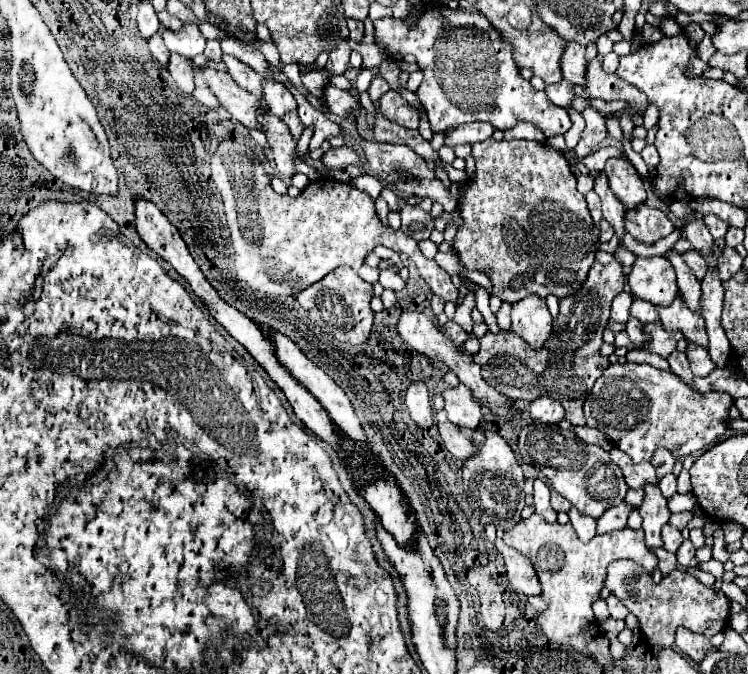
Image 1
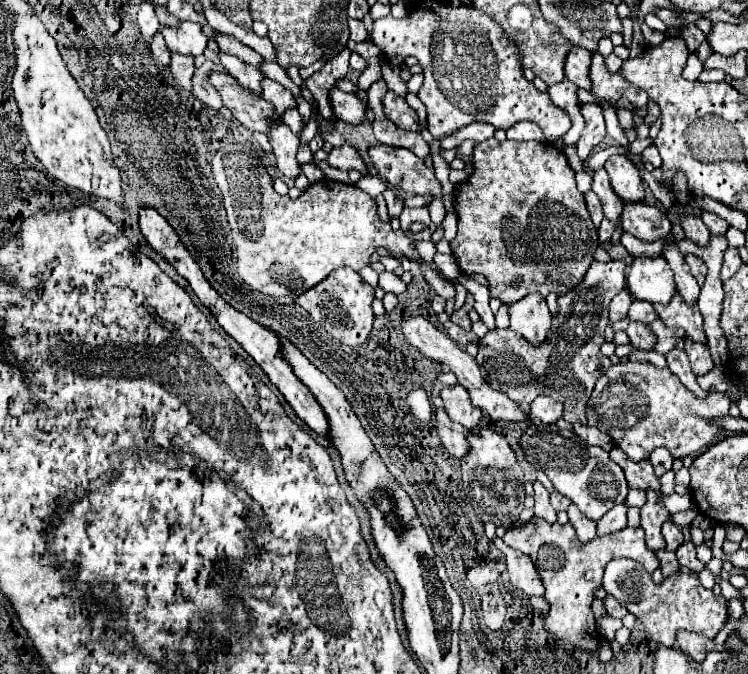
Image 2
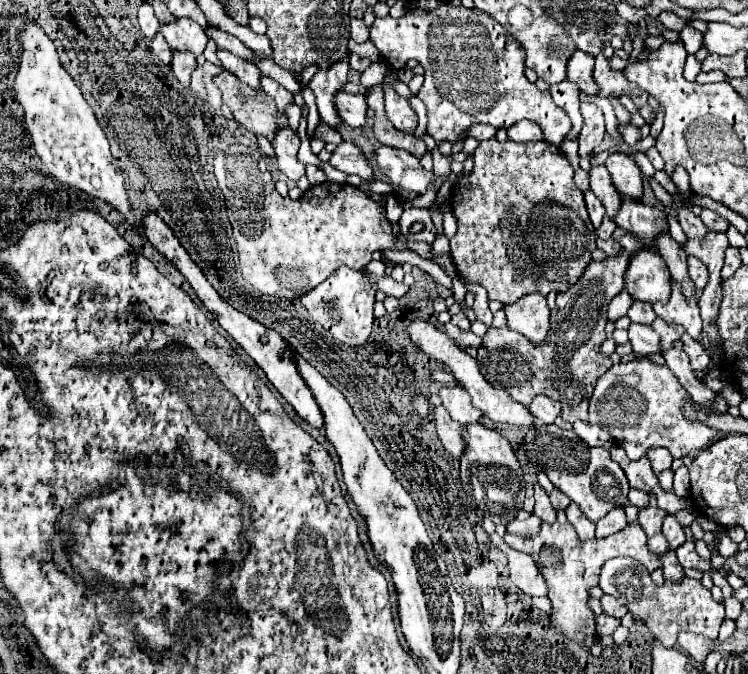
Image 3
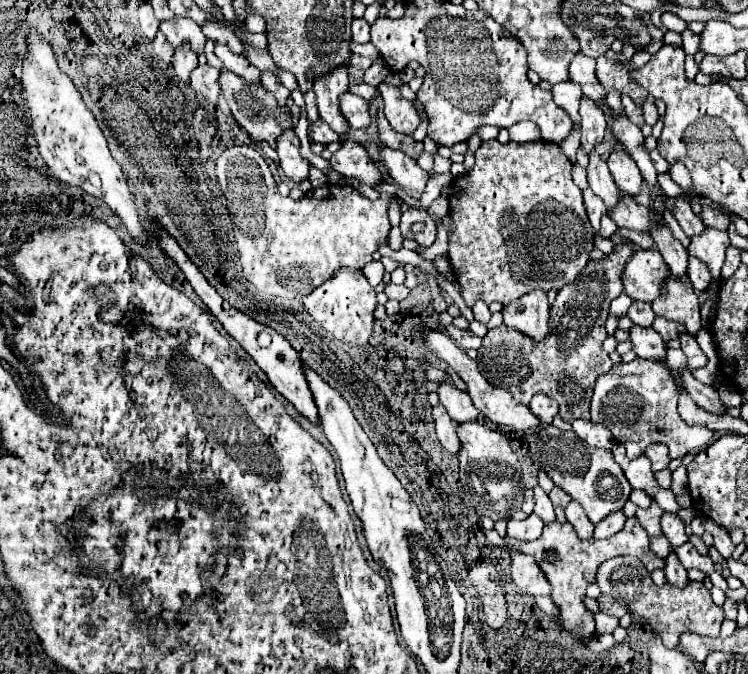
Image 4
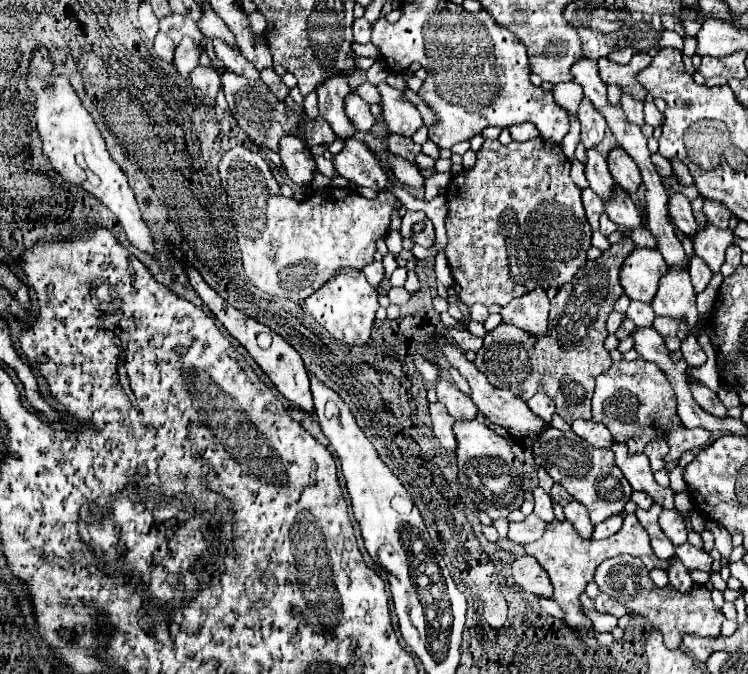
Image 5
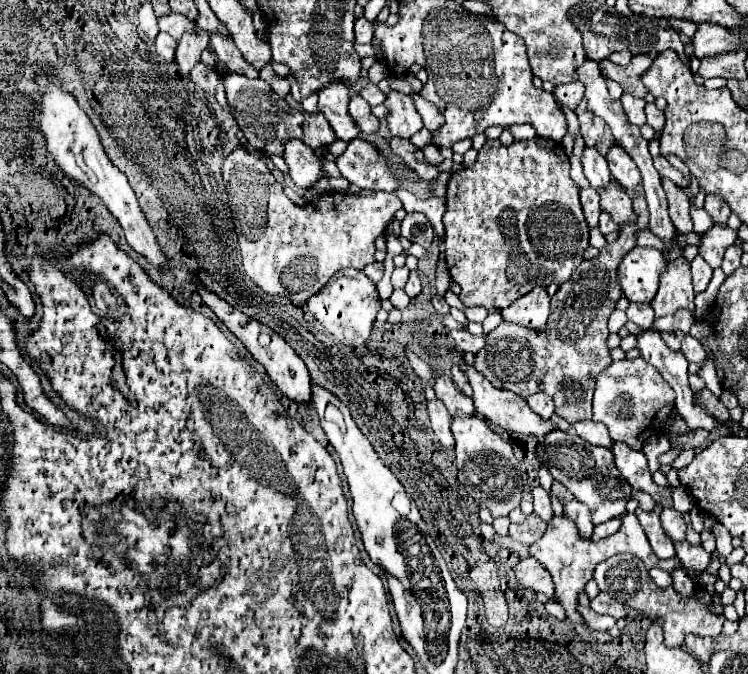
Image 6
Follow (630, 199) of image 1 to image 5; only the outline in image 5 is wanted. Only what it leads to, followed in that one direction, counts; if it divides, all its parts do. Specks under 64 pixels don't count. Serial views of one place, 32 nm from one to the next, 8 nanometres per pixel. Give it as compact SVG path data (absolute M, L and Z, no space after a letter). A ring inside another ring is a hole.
M620 148L610 150L610 154L608 154L608 168L610 168L616 184L624 192L628 192L628 194L638 192L638 188L642 184L640 170L638 170L636 162L632 162L632 158L628 154L624 154L624 150L620 150Z

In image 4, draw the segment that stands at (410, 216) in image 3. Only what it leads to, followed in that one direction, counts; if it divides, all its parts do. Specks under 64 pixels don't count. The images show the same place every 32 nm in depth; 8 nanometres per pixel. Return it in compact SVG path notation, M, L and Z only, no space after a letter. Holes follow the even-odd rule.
M408 208L402 214L400 230L404 238L416 240L422 246L430 246L436 238L436 224L430 218L430 214L422 208Z

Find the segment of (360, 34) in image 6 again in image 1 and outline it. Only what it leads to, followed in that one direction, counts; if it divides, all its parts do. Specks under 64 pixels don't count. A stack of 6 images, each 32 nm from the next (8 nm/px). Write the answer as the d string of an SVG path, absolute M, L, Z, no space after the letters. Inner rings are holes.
M348 18L346 22L348 22L348 30L350 30L350 40L360 42L364 36L364 24L360 20L352 20L352 18Z

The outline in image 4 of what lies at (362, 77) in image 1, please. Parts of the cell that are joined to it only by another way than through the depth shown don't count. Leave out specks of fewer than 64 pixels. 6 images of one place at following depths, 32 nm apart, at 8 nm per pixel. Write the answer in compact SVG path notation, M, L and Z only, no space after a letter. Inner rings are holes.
M376 60L376 62L364 72L364 82L370 84L370 86L378 86L386 76L388 76L388 66L384 64L384 60Z

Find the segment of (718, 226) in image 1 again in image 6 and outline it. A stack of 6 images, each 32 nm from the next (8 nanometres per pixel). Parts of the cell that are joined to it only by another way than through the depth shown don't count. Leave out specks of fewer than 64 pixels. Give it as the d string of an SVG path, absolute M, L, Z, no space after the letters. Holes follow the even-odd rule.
M706 196L706 204L704 204L704 210L712 216L714 224L716 226L726 226L728 222L728 216L730 216L730 208L726 206L726 202L722 198L712 198L712 196Z

